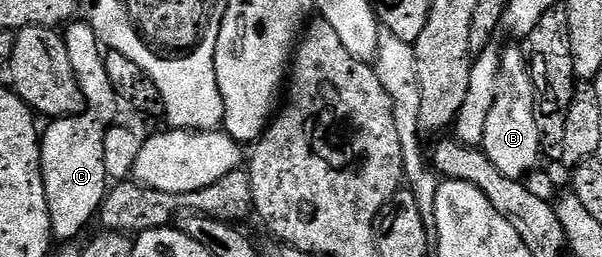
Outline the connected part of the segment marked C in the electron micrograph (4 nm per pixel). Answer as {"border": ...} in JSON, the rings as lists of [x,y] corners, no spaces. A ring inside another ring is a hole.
{"border":[[[76,20],[67,25],[63,35],[85,106],[78,117],[49,121],[46,130],[41,133],[40,171],[43,188],[46,189],[52,235],[57,241],[74,239],[99,213],[108,191],[105,134],[119,119],[118,110],[122,108],[121,100],[106,75],[104,52],[92,26],[87,21]]]}

